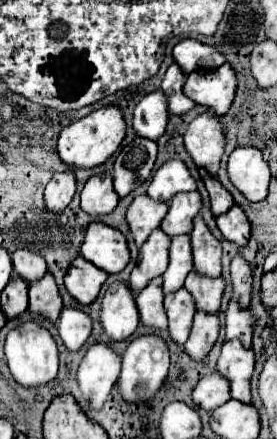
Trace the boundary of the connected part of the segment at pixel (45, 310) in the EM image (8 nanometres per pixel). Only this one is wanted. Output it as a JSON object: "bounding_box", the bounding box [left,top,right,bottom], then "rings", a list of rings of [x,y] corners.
{"bounding_box":[28,273,62,323],"rings":[[[46,273],[40,281],[32,283],[28,295],[30,295],[28,311],[32,315],[46,317],[50,323],[56,323],[56,319],[62,311],[62,299],[58,295],[58,287],[56,287],[56,281],[52,279],[52,275]]]}

